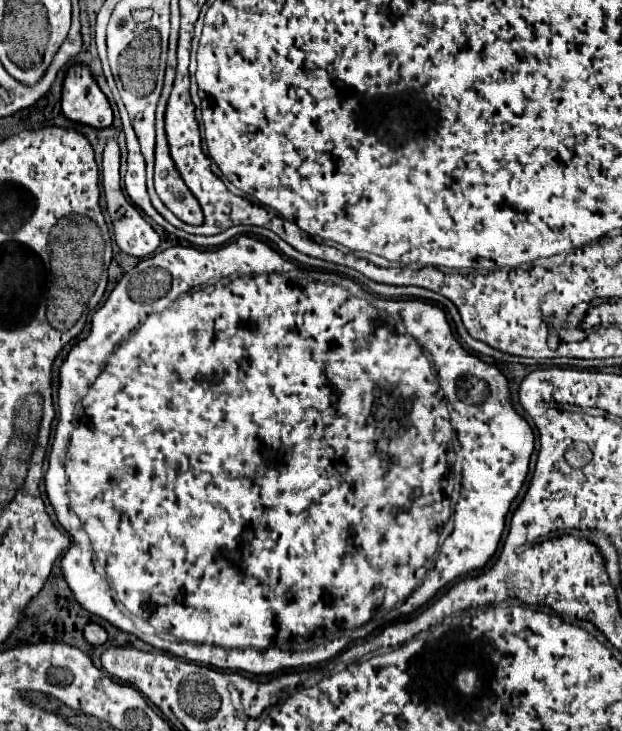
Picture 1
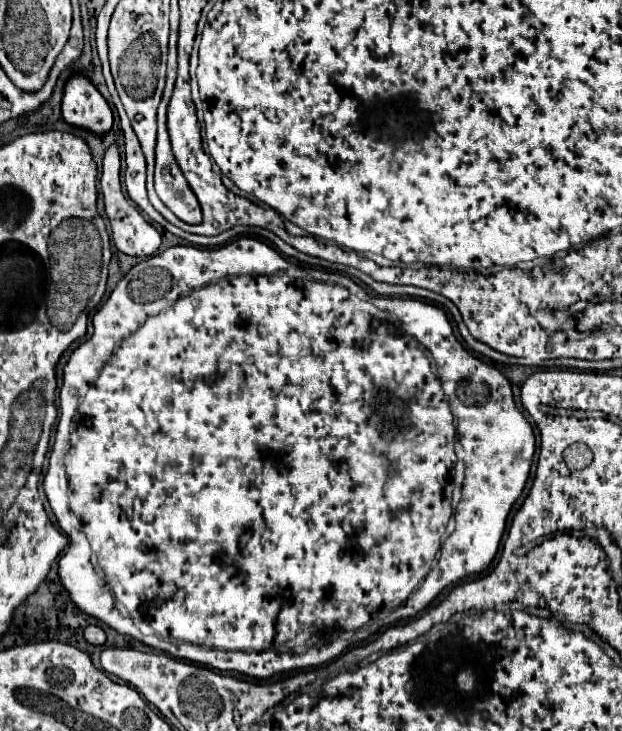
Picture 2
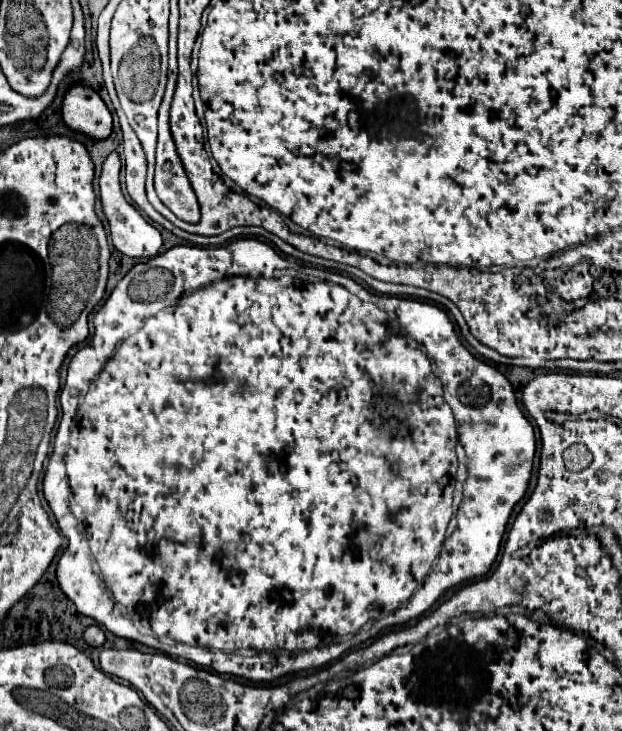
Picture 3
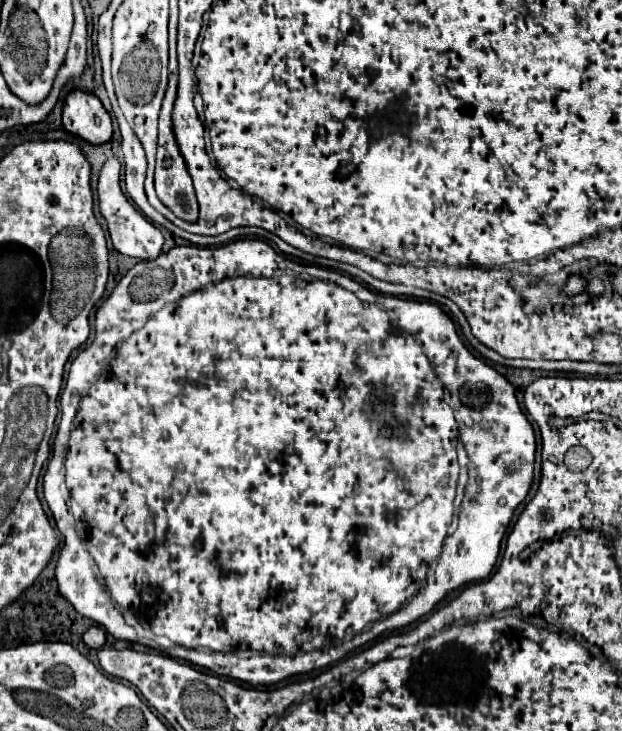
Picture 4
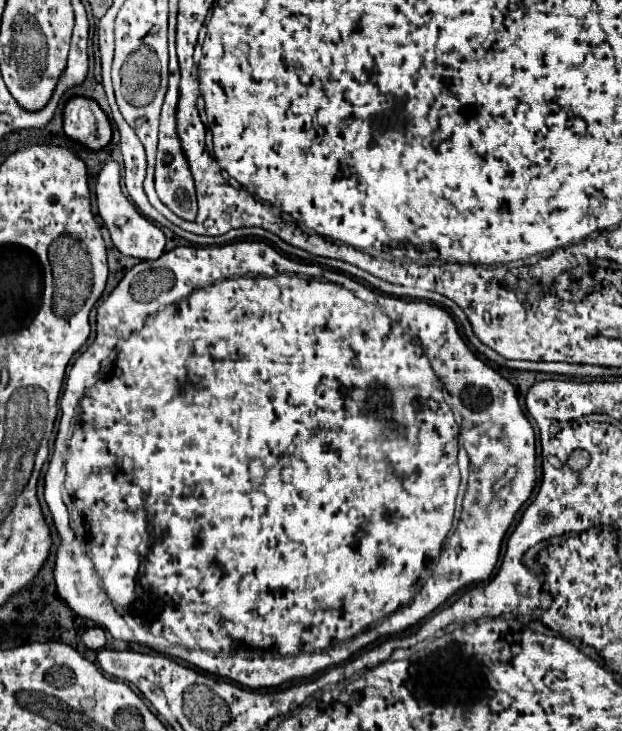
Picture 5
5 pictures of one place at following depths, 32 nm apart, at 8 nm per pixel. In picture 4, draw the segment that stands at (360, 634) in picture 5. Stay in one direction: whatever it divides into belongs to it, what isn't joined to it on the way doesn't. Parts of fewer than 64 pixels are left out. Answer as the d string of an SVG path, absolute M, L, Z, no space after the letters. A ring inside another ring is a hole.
M234 240L224 246L176 246L168 250L166 254L160 254L156 260L138 262L118 282L114 292L104 300L104 304L96 312L96 320L94 320L96 336L92 344L80 350L74 362L70 364L68 380L60 394L60 408L64 412L64 418L60 420L58 434L54 438L52 458L44 474L44 498L54 514L60 534L64 536L64 546L60 550L58 564L56 564L58 566L58 572L56 572L58 590L68 602L72 602L78 614L98 622L114 638L130 640L130 642L138 642L151 649L162 650L172 658L188 660L200 668L212 670L218 676L236 678L252 686L264 686L264 684L278 684L284 678L306 674L306 672L336 664L338 660L348 656L354 648L378 638L380 634L388 630L404 628L406 624L418 620L420 616L430 612L448 592L460 588L462 584L488 578L488 574L492 572L498 560L500 542L504 538L508 522L516 506L526 498L532 478L534 478L536 438L534 438L532 424L526 420L526 416L522 414L516 402L514 386L502 374L498 374L492 366L488 366L486 362L470 354L470 350L462 344L460 336L456 334L456 328L452 320L448 318L448 314L440 310L436 304L384 296L384 294L374 292L372 300L380 304L376 306L372 302L360 300L354 292L338 286L340 280L342 280L342 274L334 270L324 270L320 266L308 266L308 264L296 266L296 262L278 254L270 244L262 240ZM284 268L306 272L310 276L286 274L280 278L250 278L250 276L274 276L276 270L284 270ZM238 276L240 278L228 278ZM222 278L228 278L228 280L222 280ZM221 280L222 282L218 282ZM326 280L332 280L334 284ZM196 288L202 290L196 290ZM180 296L184 297L180 298ZM388 314L394 316L394 320L410 336L406 332L400 332L400 328L392 324ZM144 320L148 322L144 324ZM416 340L420 340L424 350L420 348ZM424 354L432 358L434 370L430 366L430 360ZM96 376L100 378L96 380ZM442 384L444 384L444 400L442 400ZM238 390L244 390L244 392L238 392ZM78 404L80 404L79 408ZM72 418L74 418L74 426L70 434ZM458 432L460 432L460 442L464 444L466 454L470 458L468 482L464 490L464 500L460 506L462 510L458 512L458 530L452 536L448 536L448 540L444 540L448 526L452 522L452 516L454 516L452 502L454 502L456 482L460 473L459 463L456 462ZM68 436L70 436L69 442ZM370 452L374 452L376 458L372 458ZM64 458L66 458L65 468ZM64 474L66 474L65 482ZM76 524L78 524L78 532L76 532ZM78 534L86 542L82 542ZM86 544L88 544L88 550L86 550ZM88 552L92 556L88 556ZM438 554L440 554L439 557ZM92 558L98 564L100 572L96 572ZM436 558L438 560L434 572L428 572ZM96 574L100 576L100 580L96 580ZM252 598L258 598L258 600L252 600ZM118 608L122 612L132 612L132 616L140 624L146 622L150 626L150 631L148 632L142 626L144 637L140 638L134 626L130 626L124 620ZM300 622L304 622L304 628L300 628Z

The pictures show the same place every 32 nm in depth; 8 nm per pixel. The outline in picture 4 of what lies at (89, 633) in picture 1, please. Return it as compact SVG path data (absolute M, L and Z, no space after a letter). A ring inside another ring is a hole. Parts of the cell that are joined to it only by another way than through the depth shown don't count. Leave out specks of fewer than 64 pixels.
M92 626L84 632L84 642L90 646L90 648L102 648L104 642L106 642L106 634L102 628L98 626Z

